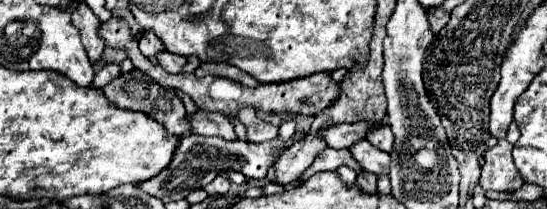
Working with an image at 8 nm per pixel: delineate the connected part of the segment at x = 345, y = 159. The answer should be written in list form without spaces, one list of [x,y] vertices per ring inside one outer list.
[[[326,149],[326,151],[310,165],[310,169],[306,169],[306,173],[302,175],[302,181],[306,181],[310,175],[320,173],[320,171],[336,171],[340,165],[348,165],[348,167],[352,167],[356,173],[362,173],[360,163],[352,157],[352,153],[350,153],[348,149],[340,149],[340,151],[336,151],[336,149]]]

